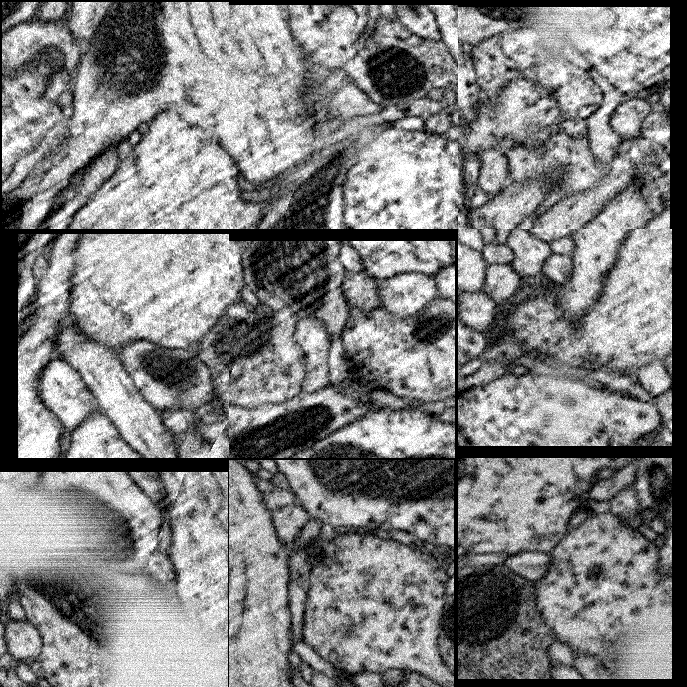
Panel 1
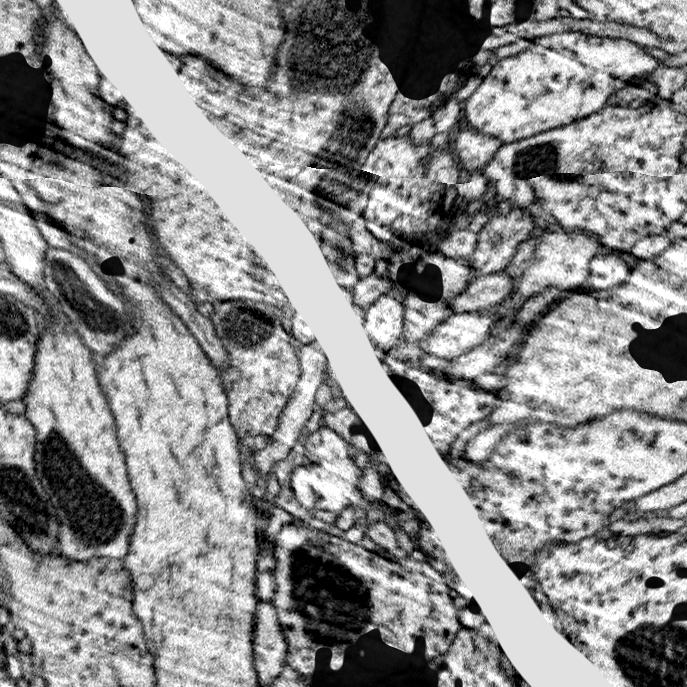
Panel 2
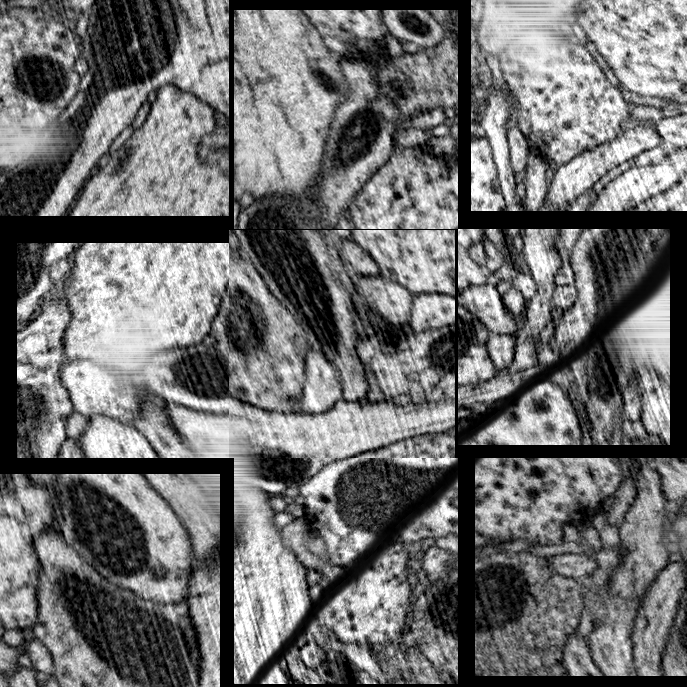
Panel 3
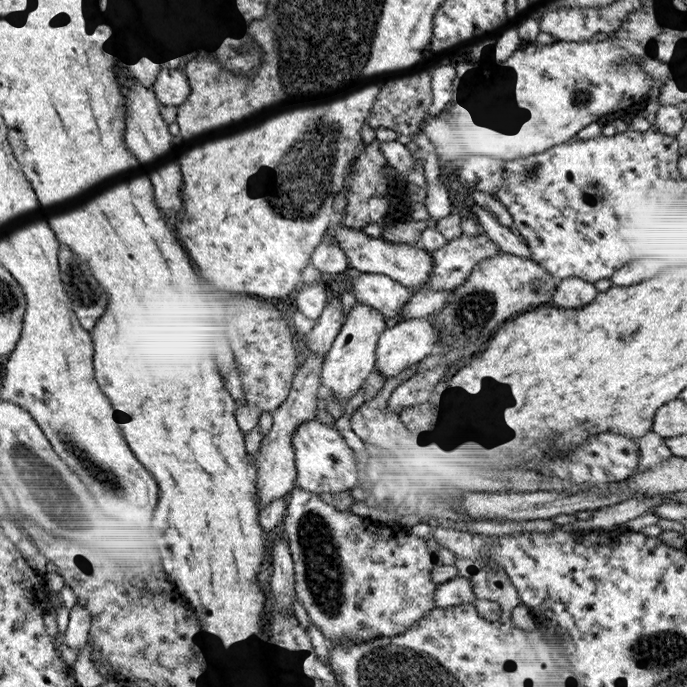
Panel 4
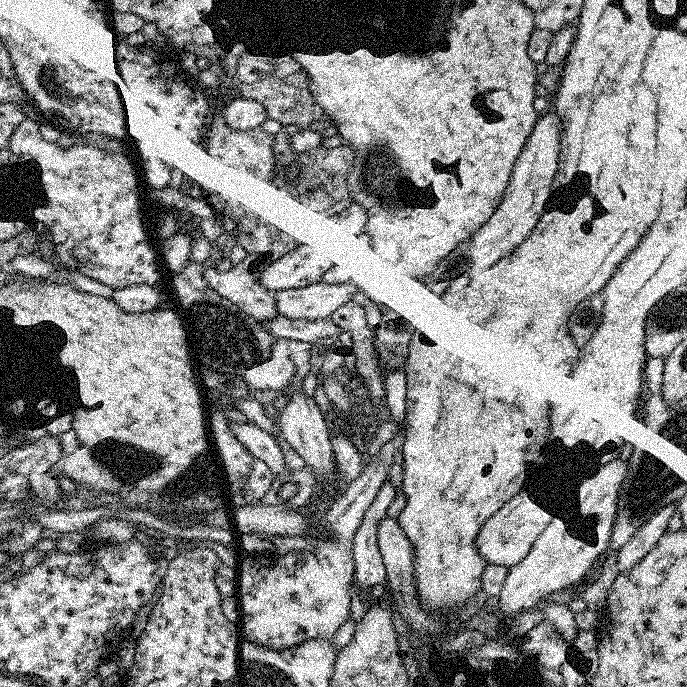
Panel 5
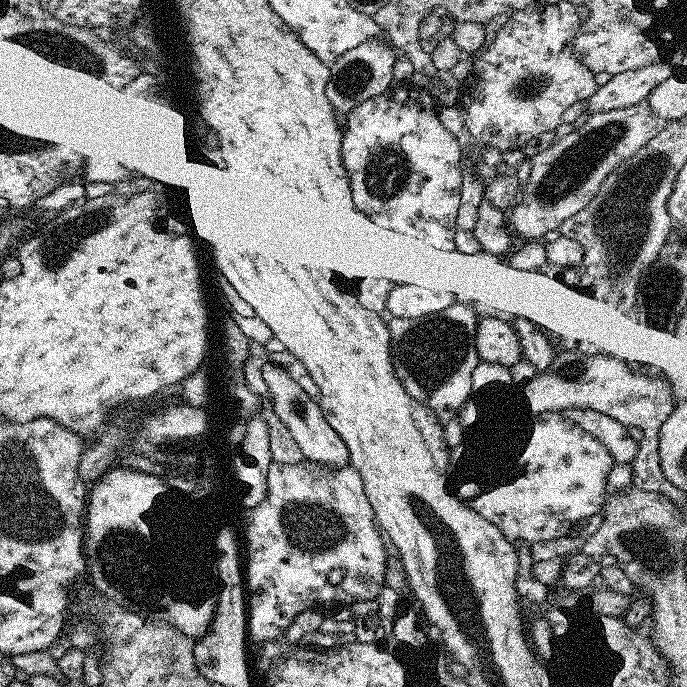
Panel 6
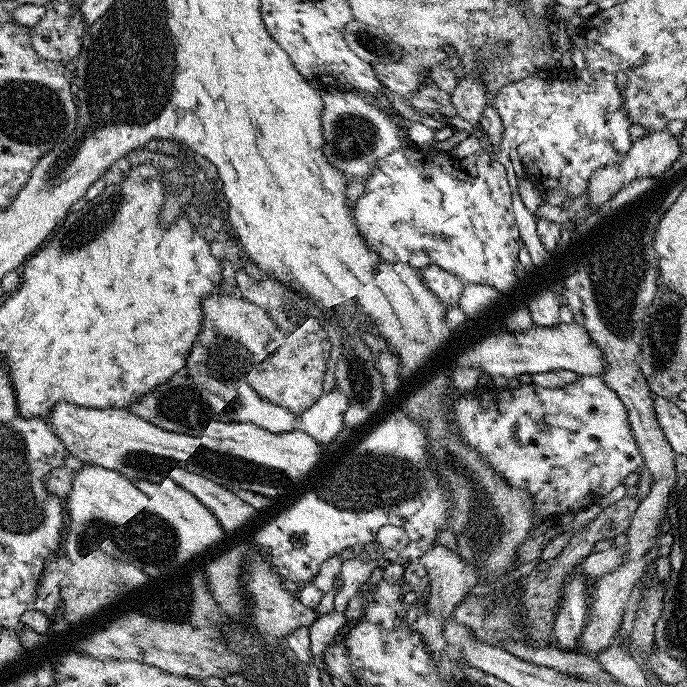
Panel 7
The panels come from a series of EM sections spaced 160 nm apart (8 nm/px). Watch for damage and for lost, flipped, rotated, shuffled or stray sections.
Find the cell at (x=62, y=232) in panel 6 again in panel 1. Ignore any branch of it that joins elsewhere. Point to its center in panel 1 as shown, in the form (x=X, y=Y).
(x=182, y=240)

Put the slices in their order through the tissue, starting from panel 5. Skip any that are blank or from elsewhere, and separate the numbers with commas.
5, 4, 2, 1, 3, 7, 6

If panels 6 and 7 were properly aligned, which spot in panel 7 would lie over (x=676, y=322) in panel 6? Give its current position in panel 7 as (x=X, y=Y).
(x=684, y=333)

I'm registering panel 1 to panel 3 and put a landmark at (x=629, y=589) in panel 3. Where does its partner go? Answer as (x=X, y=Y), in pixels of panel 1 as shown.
(x=607, y=586)

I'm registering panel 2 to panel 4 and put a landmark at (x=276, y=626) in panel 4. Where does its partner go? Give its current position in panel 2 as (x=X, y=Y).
(x=254, y=649)

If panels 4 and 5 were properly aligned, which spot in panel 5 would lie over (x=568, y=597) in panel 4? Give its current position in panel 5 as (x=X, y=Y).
(x=115, y=604)

